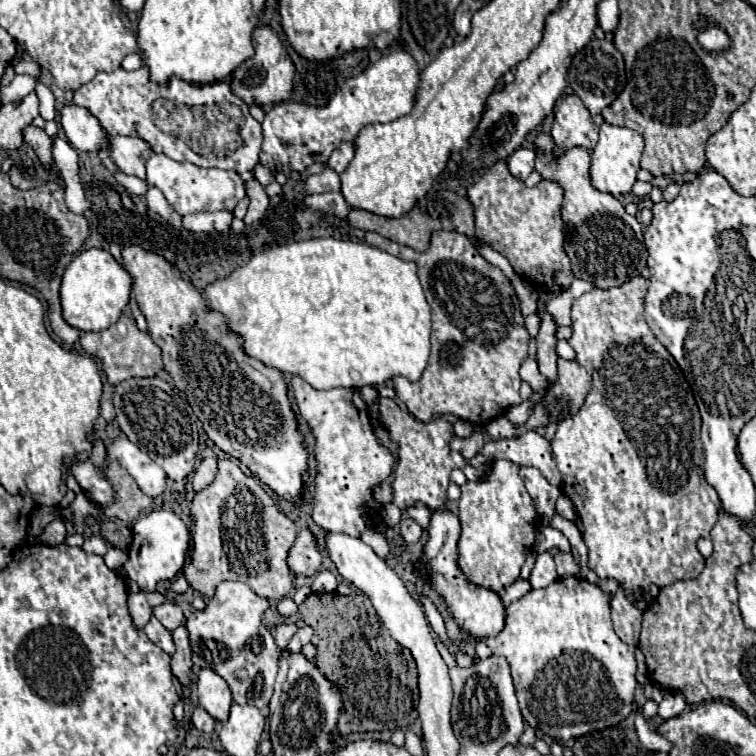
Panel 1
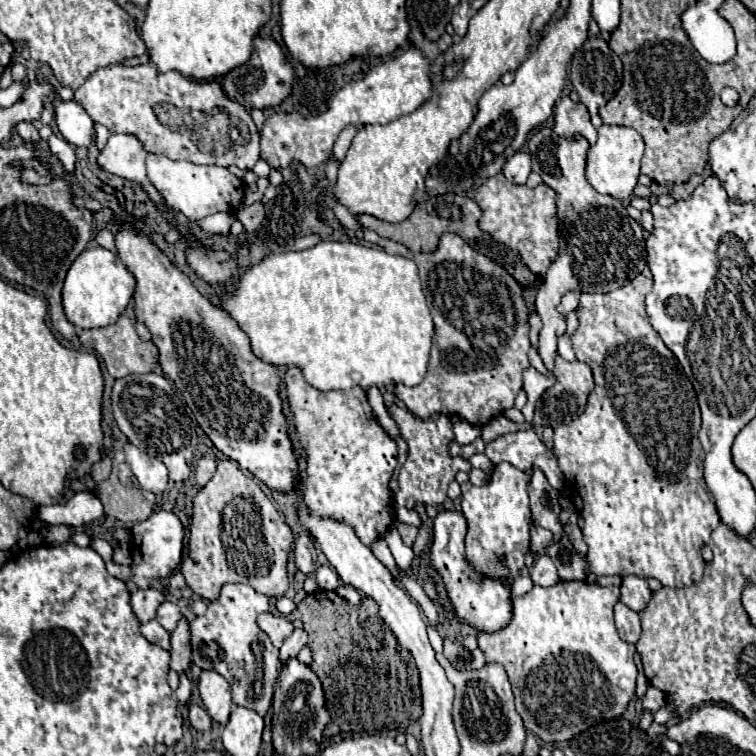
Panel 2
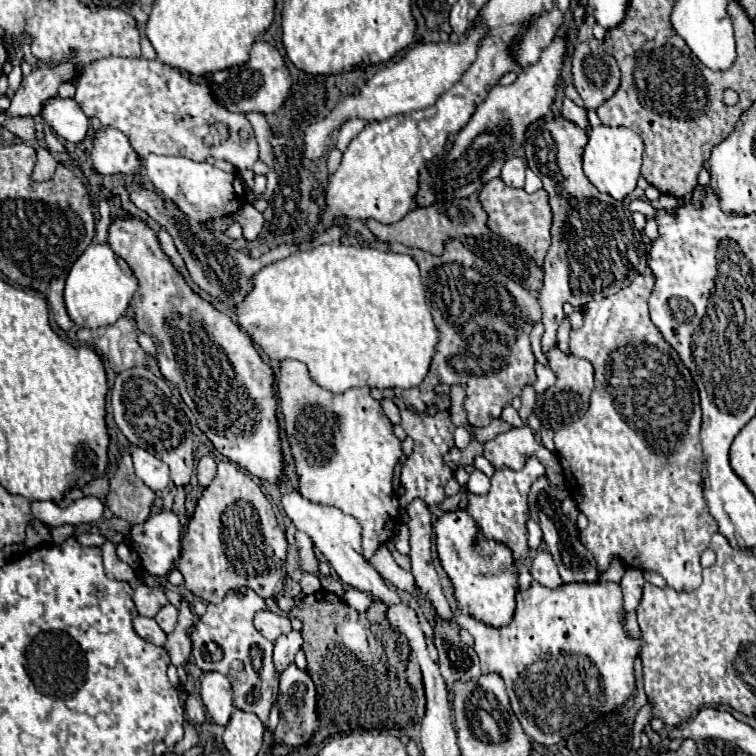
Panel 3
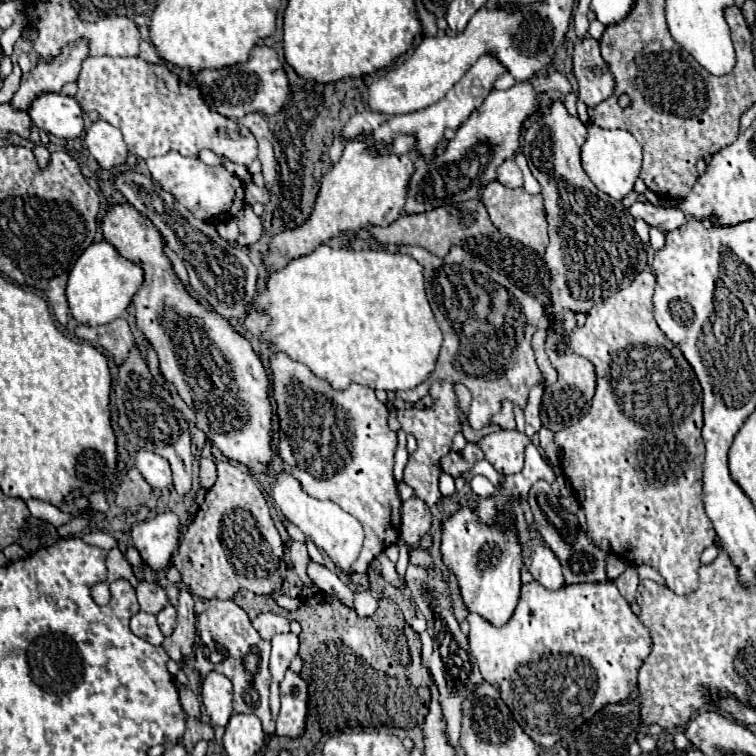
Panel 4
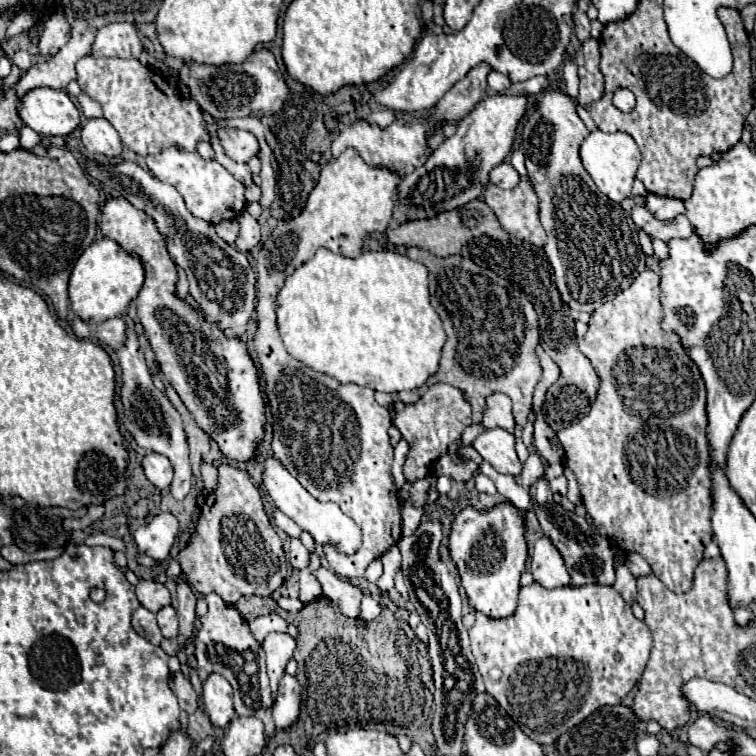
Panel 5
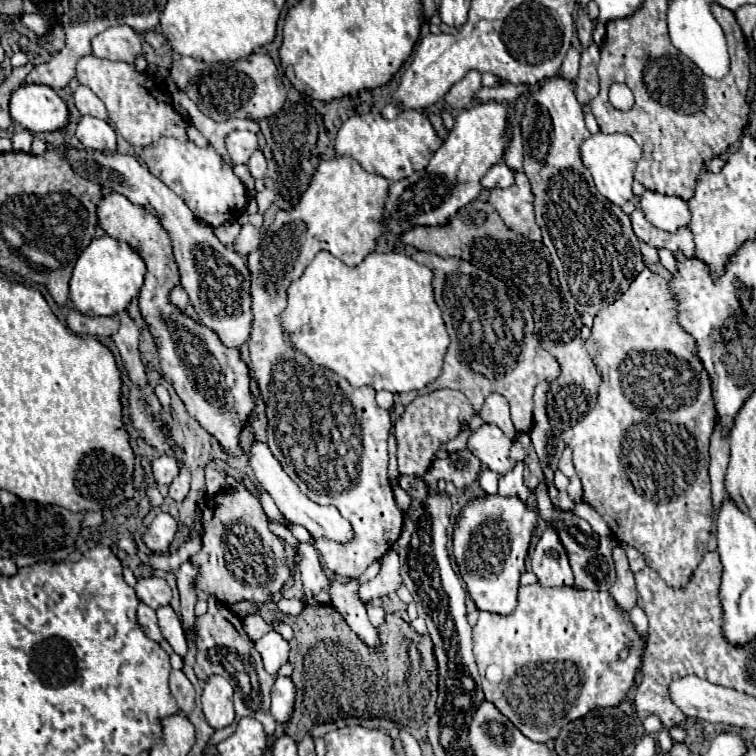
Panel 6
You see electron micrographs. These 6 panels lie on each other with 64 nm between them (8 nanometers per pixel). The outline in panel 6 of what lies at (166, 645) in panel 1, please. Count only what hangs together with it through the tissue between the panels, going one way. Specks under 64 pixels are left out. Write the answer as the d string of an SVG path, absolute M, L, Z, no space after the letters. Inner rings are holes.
M140 604L138 606L138 612L136 612L136 618L138 618L138 626L144 630L144 634L150 640L154 640L154 642L160 642L162 640L162 634L160 634L158 622L156 622L156 612L150 606Z

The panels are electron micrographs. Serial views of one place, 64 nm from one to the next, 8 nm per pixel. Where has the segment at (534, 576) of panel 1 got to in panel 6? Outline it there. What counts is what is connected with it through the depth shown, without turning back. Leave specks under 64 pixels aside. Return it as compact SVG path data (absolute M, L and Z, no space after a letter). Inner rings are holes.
M548 526L548 530L538 540L530 564L532 564L532 572L536 574L538 582L546 588L574 584L574 574L570 570L566 550L560 544L558 534L552 526Z

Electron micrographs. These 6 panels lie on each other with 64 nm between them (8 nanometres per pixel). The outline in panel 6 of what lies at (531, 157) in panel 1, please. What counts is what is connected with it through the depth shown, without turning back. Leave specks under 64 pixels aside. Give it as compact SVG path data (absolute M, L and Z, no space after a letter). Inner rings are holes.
M498 162L496 166L492 166L492 170L488 170L488 174L482 178L482 186L486 190L492 188L508 188L514 182L514 170L508 168L504 162Z

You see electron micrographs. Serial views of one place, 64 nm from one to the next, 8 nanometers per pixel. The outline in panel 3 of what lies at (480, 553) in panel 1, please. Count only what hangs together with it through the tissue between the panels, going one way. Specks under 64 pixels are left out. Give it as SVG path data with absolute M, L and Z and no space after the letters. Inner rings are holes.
M529 457L522 470L496 470L492 476L492 486L484 496L472 494L468 492L468 506L466 512L474 518L476 526L478 526L478 542L484 540L496 540L504 546L508 546L512 550L514 560L522 560L528 556L528 532L526 532L526 522L530 518L528 512L528 492L532 482L538 476L546 476L544 466L534 457Z

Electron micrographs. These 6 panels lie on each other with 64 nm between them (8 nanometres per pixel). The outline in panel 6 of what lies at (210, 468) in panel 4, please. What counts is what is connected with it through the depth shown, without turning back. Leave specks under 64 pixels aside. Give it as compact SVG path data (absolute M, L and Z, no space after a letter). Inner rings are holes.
M208 466L204 470L204 476L206 476L206 492L208 492L208 496L216 494L224 486L224 474L222 472L218 472L218 470Z

